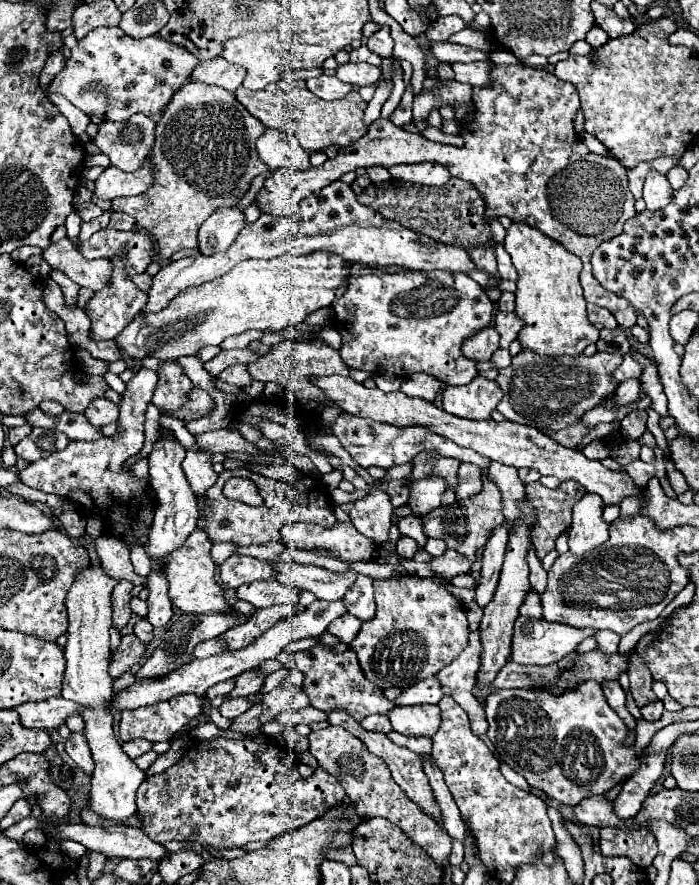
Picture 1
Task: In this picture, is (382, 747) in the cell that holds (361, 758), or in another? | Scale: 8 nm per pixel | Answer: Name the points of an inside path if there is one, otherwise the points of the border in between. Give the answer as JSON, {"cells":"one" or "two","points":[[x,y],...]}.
{"cells":"two","points":[[351,733],[363,741],[365,747],[373,755],[380,757],[380,760],[384,761],[384,764],[388,767],[388,772],[391,772],[391,774]]}

